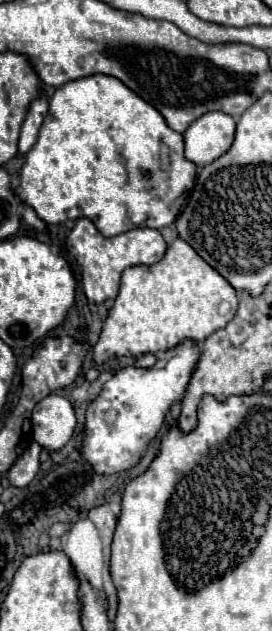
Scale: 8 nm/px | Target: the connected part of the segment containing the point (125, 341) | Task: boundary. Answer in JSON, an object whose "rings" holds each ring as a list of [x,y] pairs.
{"rings":[[[175,238],[157,264],[123,270],[119,294],[93,346],[93,358],[97,364],[103,364],[111,356],[141,356],[169,350],[185,338],[203,342],[209,334],[223,328],[235,312],[237,292],[231,284],[183,238]]]}

